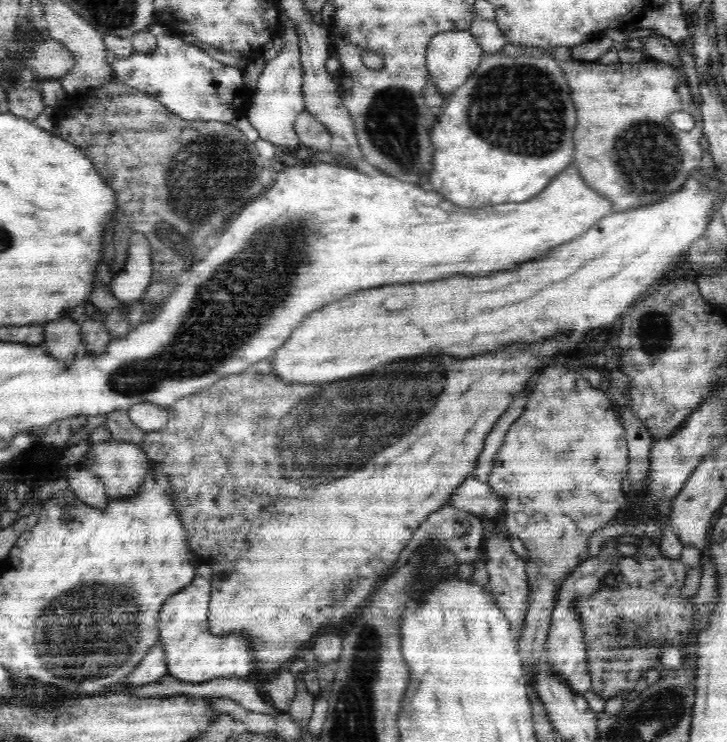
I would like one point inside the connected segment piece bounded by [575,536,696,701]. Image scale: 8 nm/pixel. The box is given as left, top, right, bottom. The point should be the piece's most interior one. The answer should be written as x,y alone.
626,628

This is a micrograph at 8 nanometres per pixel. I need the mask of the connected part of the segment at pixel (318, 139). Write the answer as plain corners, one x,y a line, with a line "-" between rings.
304,110
298,114
293,127
300,138
300,143
311,152
330,150
331,134
308,111

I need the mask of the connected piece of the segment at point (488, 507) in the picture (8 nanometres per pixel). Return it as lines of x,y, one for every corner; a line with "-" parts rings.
470,476
452,494
448,504
457,510
500,520
505,514
506,500
499,498
494,493
488,481
482,482
476,477

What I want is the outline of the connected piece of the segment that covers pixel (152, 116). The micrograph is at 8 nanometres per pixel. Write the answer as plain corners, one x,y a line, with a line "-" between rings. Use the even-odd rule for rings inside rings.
108,83
100,88
92,89
87,92
88,96
84,96
80,102
76,102
74,106
70,106
60,122
56,132
62,137
65,142
76,144
82,153
88,157
88,159
94,162
94,167
98,169
98,173
102,175
104,180
108,180
108,184
112,188
116,188
116,201
118,201
118,208
116,208
116,216
114,218
113,227
113,242
116,252
116,258
114,258
114,266
116,268
124,268
128,256
128,246
130,246
130,236
134,232
140,232
146,237
152,251
152,264
153,273
151,280
172,280
172,278
178,278
184,270
190,270
190,266
194,264
194,254
196,252
202,252
200,248
204,248
205,236
210,236
212,232
218,232
218,230
224,230
228,226
228,222
232,220
232,216
236,214
241,208
244,208
252,198
260,196
266,190
265,182
256,182
258,174
268,168
267,163
263,160
256,149
255,143
250,142
246,135
242,133
237,127
234,127
231,123
218,122
215,120
184,120
180,116
174,114
168,107
158,102
156,97
150,95
150,93
142,92
134,87
124,85
122,83

